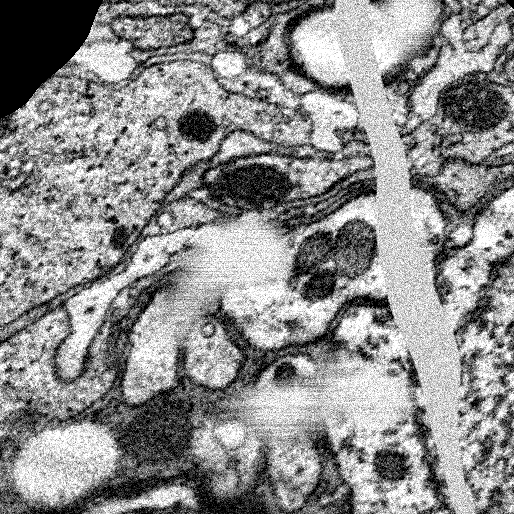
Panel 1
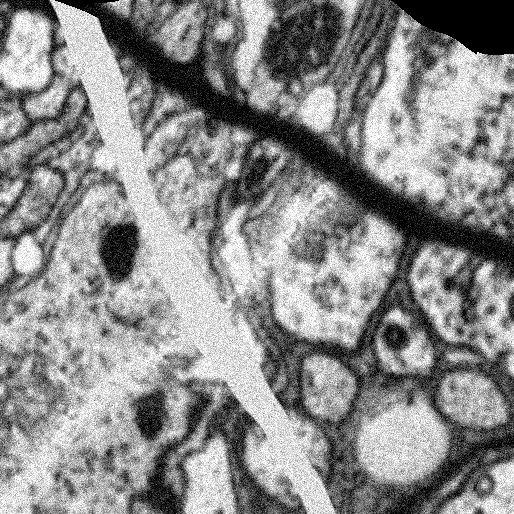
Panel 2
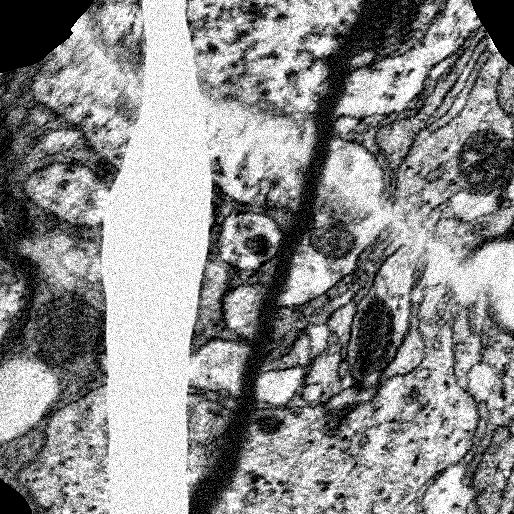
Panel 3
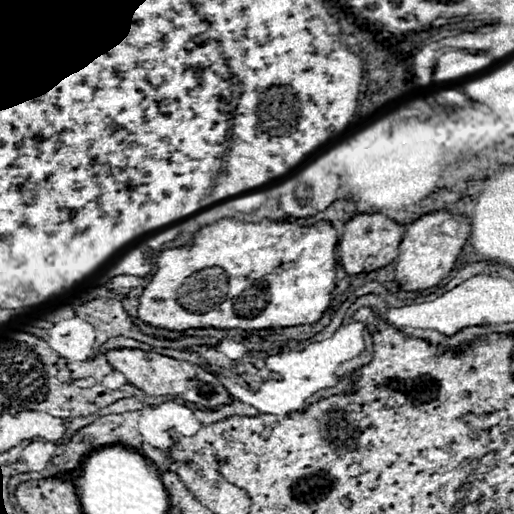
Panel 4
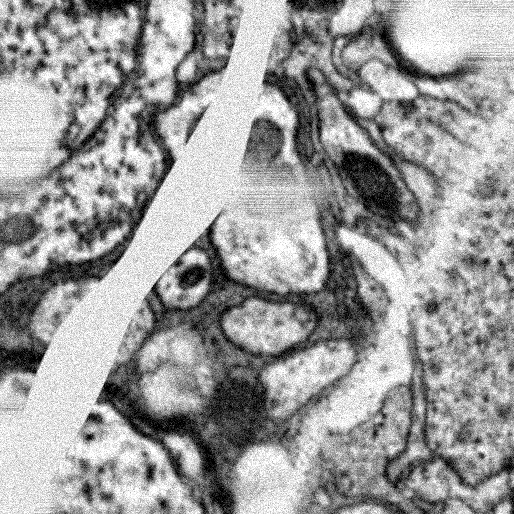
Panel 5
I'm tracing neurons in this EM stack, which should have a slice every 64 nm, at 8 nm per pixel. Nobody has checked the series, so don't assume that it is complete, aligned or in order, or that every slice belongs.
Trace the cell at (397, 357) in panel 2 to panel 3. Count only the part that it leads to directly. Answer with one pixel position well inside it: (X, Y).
(248, 241)

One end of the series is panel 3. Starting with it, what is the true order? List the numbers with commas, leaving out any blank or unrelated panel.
3, 1, 5, 2, 4

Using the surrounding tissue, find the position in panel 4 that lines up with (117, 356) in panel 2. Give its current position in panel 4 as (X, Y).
(399, 460)

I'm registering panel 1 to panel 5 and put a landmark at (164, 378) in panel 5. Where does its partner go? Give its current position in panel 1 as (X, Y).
(229, 466)

